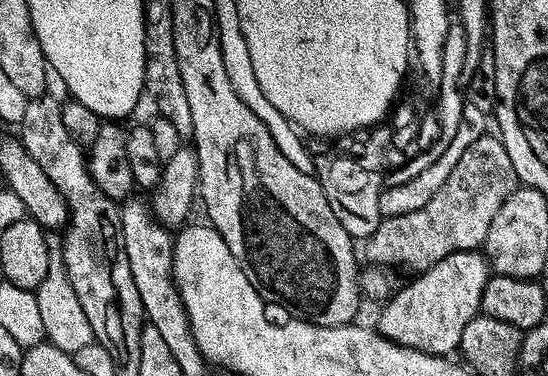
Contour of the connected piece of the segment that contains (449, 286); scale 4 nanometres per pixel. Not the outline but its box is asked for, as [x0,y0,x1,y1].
[376,251,492,356]

